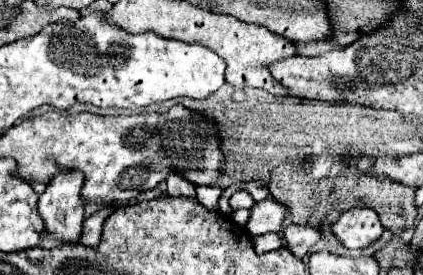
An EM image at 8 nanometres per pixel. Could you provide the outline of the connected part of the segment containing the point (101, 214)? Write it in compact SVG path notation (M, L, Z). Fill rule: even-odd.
M105 205L99 211L95 211L89 219L85 219L85 227L83 227L83 245L87 247L95 247L99 243L101 237L101 229L103 223L107 221L107 217L113 213L113 205Z

